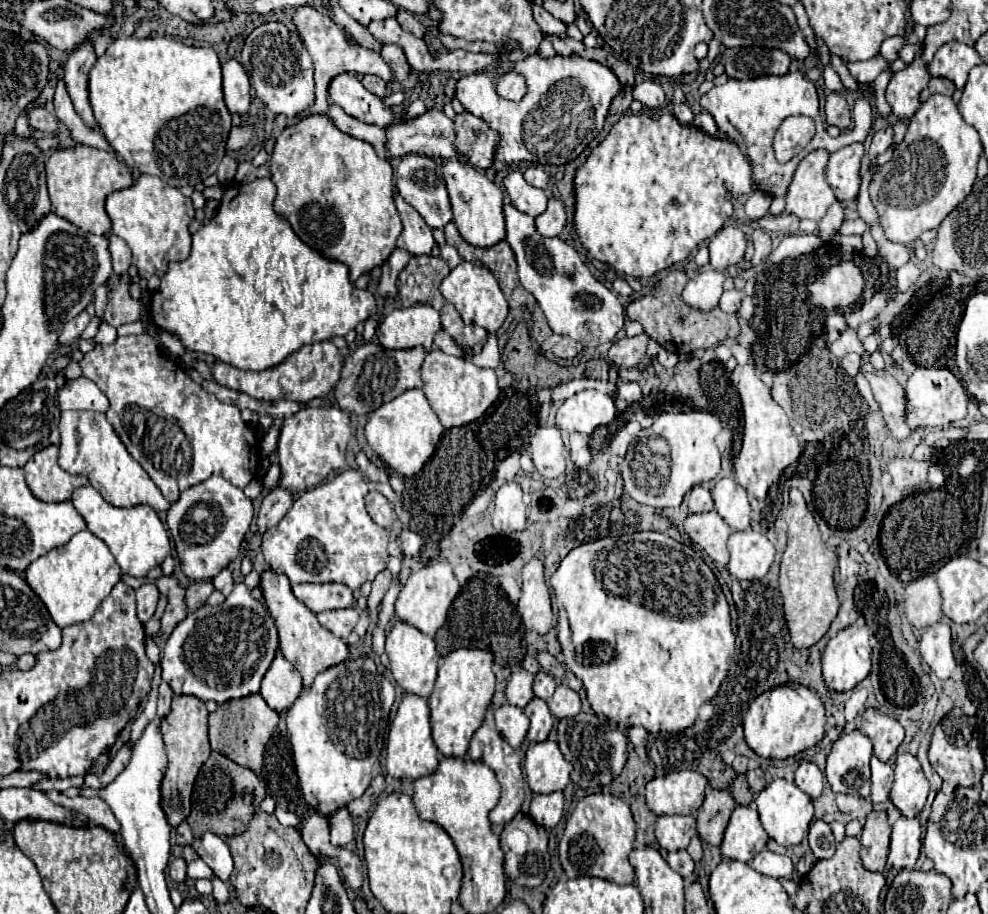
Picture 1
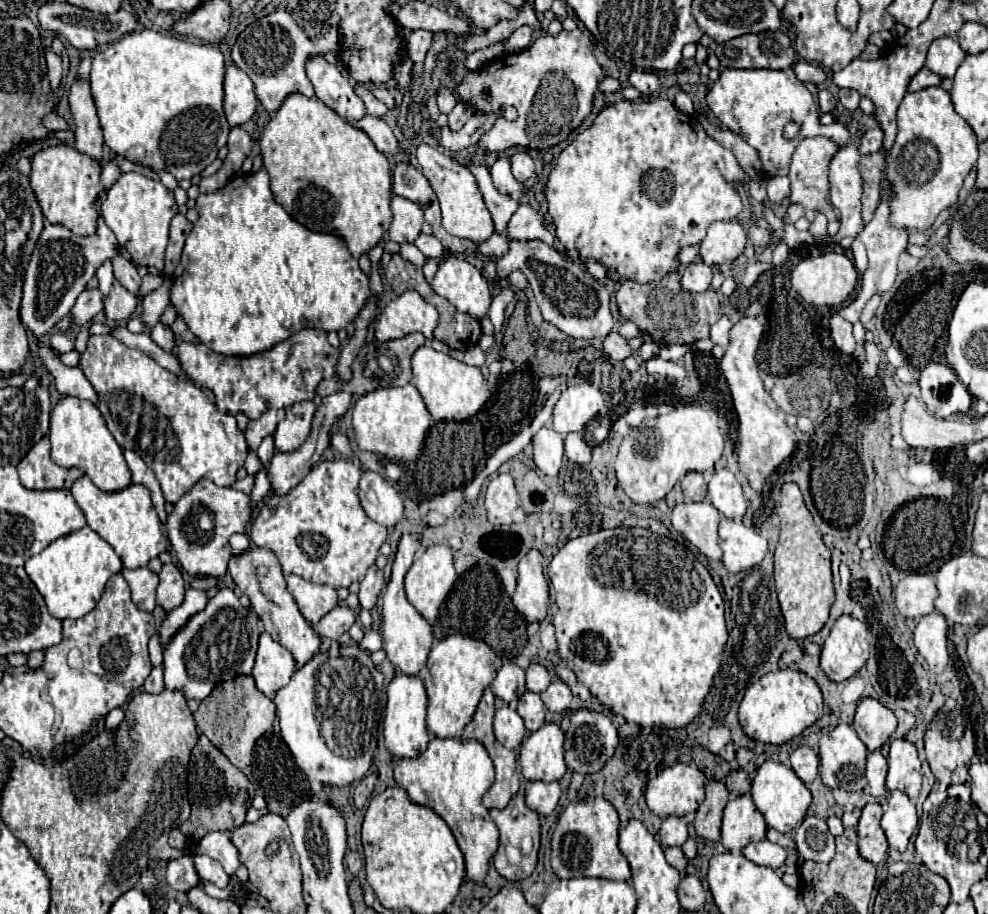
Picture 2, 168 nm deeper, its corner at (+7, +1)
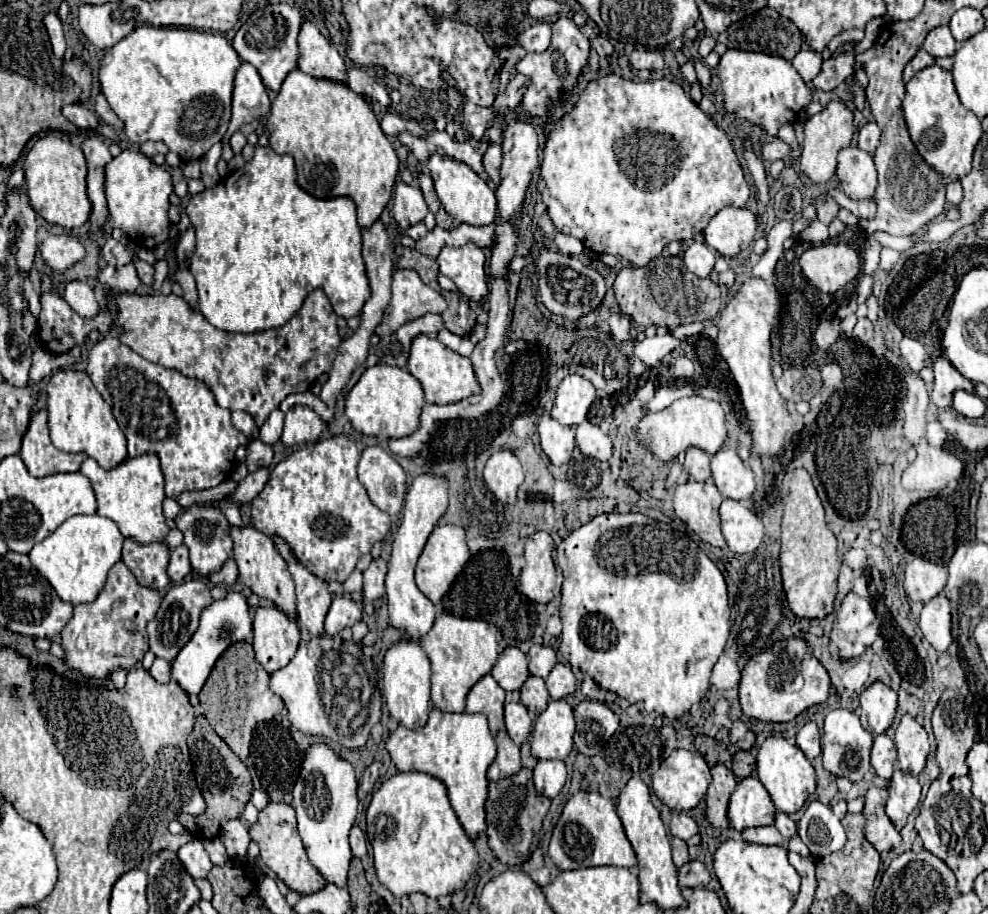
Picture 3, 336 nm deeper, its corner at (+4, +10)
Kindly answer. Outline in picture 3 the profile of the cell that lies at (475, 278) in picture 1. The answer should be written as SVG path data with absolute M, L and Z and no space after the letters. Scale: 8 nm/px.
M465 245L461 249L445 247L439 257L439 271L447 275L457 289L471 301L481 303L487 297L487 277L485 277L485 255L477 245Z

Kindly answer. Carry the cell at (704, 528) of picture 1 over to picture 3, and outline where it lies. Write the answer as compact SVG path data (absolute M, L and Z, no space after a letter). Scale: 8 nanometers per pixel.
M689 479L685 485L679 485L673 495L675 515L693 529L701 541L707 541L713 547L725 547L725 539L719 529L721 501L723 497L713 485L713 479L703 483Z

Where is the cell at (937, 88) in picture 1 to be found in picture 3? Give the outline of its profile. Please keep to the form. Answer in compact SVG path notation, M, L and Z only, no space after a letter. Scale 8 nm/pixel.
M919 49L919 53L913 57L913 61L909 61L909 65L905 67L903 79L909 81L917 71L921 71L921 69L925 69L925 67L931 67L933 63L935 63L935 59L933 59L929 53L925 53L925 49Z

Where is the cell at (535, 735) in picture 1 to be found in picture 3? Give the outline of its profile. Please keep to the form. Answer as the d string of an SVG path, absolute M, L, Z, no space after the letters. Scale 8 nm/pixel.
M529 677L521 687L521 703L529 709L529 713L539 715L549 705L549 693L545 689L545 681L541 677Z

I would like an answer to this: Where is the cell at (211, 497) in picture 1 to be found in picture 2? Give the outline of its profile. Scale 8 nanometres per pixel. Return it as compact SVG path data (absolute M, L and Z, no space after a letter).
M200 480L190 492L186 492L168 516L166 534L176 552L180 566L192 576L216 576L222 578L232 558L228 538L236 532L244 532L252 516L252 500L248 494L234 488L218 488L210 480Z

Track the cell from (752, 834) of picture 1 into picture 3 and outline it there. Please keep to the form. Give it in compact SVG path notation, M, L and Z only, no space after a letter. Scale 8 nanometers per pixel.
M757 777L743 779L729 801L729 823L735 831L749 827L771 825L775 819L775 805Z

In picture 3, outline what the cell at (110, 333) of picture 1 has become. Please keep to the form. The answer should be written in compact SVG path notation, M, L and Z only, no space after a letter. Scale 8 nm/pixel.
M157 261L157 263L155 263L155 287L153 287L153 293L155 293L155 295L159 293L159 287L161 287L161 283L163 283L165 277L167 277L167 269L169 269L167 261Z

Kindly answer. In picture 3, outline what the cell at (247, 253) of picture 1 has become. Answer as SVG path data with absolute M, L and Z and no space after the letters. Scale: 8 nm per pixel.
M259 147L255 149L255 155L249 163L245 163L243 169L237 169L233 173L229 173L225 179L221 179L221 183L217 183L211 189L205 189L203 193L197 193L191 197L189 205L187 205L187 215L195 227L197 233L197 247L193 251L191 263L189 263L189 271L193 273L195 281L197 281L197 293L199 293L199 313L217 329L221 331L229 331L229 333L259 333L259 331L267 331L273 327L281 327L285 325L303 305L303 301L307 299L309 293L313 293L315 289L323 289L327 299L331 301L333 311L339 317L355 317L361 313L363 303L369 297L369 283L367 283L367 275L365 275L365 265L361 259L361 229L357 225L357 217L355 217L355 205L351 199L347 197L335 197L329 201L321 201L315 197L309 197L297 183L295 183L295 163L293 157L289 155L277 155L271 147Z

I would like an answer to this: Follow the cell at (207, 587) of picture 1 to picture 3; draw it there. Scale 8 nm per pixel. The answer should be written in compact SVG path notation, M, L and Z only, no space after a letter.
M229 559L217 573L209 575L207 581L211 581L213 585L225 585L225 587L231 587L235 581L237 581L237 565L233 559Z

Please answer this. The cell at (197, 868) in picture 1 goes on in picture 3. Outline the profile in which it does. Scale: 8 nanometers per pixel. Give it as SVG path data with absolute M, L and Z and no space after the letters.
M207 839L205 841L205 849L207 849L209 859L211 859L213 865L223 867L227 863L229 857L227 857L227 851L225 851L225 847L223 847L223 843L219 839Z

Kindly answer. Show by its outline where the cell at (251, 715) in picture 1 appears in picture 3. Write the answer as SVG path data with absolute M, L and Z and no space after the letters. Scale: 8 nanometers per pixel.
M243 641L241 645L231 645L225 651L225 657L221 657L221 661L217 661L217 665L213 667L213 673L209 675L209 681L203 685L203 691L199 693L199 703L201 703L203 715L207 717L207 721L215 729L215 733L243 761L249 757L253 729L259 723L271 721L283 709L281 697L269 689L269 679L271 679L269 673L255 661L251 643Z

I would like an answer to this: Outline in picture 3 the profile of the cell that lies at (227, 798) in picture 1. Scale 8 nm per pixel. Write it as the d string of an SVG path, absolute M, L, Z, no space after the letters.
M199 715L193 733L189 735L189 753L191 753L191 763L195 769L195 779L201 787L201 793L205 797L207 809L201 815L185 815L181 817L181 825L195 835L197 839L213 839L219 835L221 825L229 819L237 819L243 815L243 807L251 797L253 783L247 767L241 763L241 759L229 749L229 745L213 731L209 721Z

